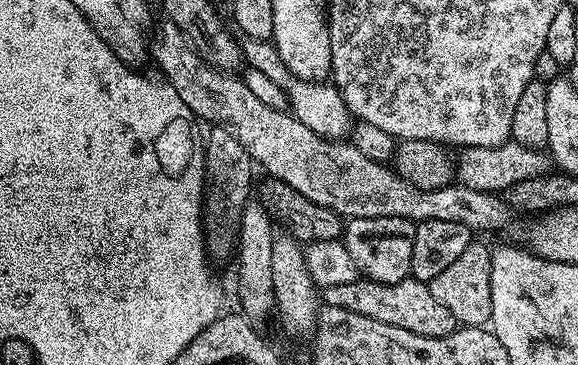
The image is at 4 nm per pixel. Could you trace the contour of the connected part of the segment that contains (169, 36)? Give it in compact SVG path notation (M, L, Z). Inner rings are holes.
M168 20L162 23L161 42L154 46L152 43L151 58L161 65L164 81L179 92L179 100L187 104L190 115L213 126L232 127L239 144L243 144L260 169L262 166L266 170L264 173L268 177L278 178L283 184L295 188L295 192L307 196L311 204L331 208L345 220L379 216L406 218L414 224L427 220L452 220L454 224L467 224L467 228L474 232L499 230L508 224L511 210L502 197L460 184L434 190L415 188L404 182L386 163L367 160L367 156L348 141L321 138L292 113L267 107L251 92L244 77L216 70L194 50L188 36L177 25Z

